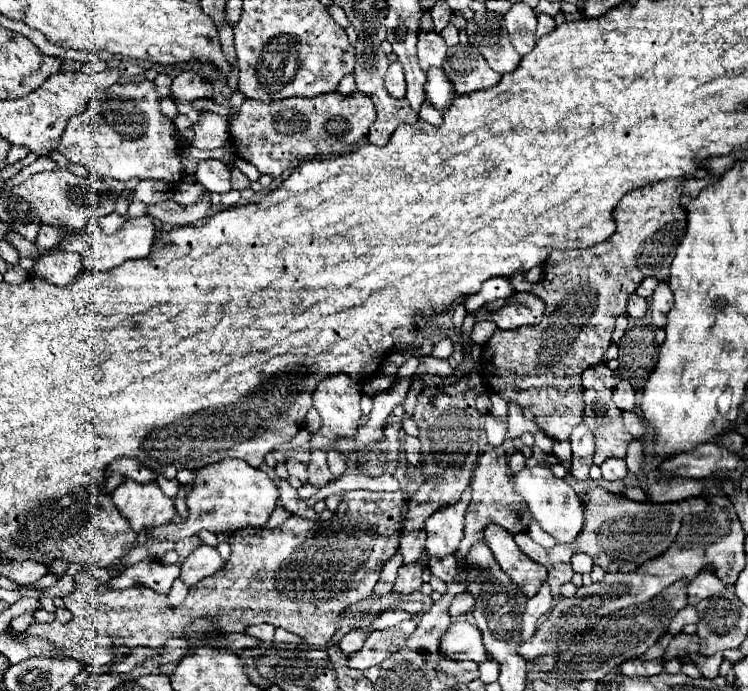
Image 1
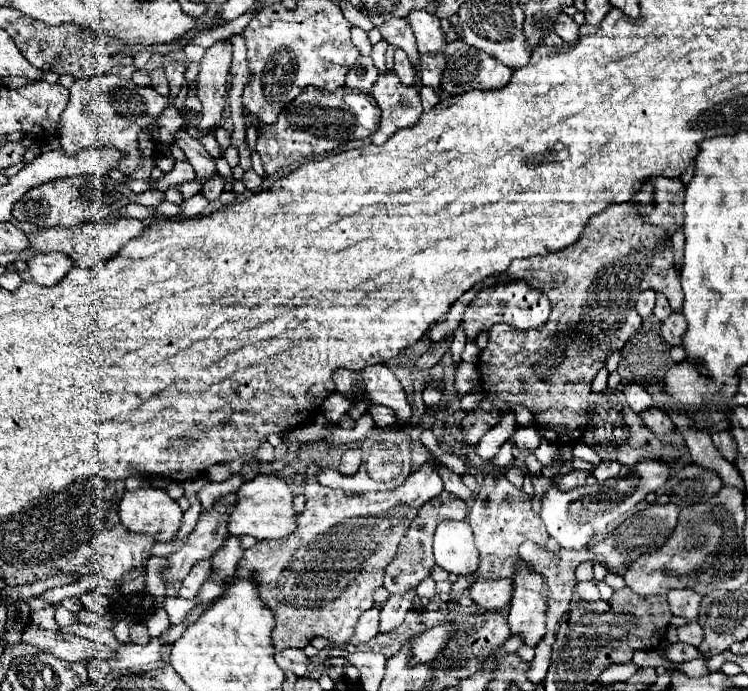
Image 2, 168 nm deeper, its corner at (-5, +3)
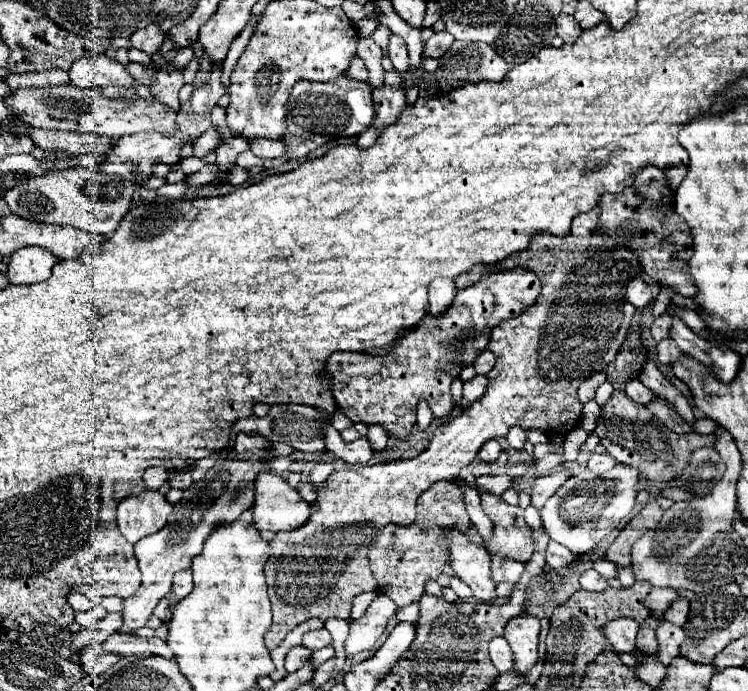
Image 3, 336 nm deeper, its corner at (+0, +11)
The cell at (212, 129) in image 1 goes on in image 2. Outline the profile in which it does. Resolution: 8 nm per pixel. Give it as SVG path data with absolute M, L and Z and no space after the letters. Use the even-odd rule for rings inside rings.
M230 39L218 41L212 47L208 47L200 61L196 95L202 103L200 125L198 125L202 131L208 131L222 119L222 109L226 105L226 91L228 91L226 85L228 85L230 61L232 61Z

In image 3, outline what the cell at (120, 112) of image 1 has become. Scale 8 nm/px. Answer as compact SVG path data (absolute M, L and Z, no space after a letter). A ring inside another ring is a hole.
M105 55L79 59L69 71L71 85L81 89L93 89L95 93L109 99L139 99L134 79L127 73L126 66Z

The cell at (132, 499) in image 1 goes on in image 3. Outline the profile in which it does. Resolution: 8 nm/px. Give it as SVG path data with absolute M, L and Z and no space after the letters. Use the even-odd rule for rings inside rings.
M145 489L139 495L129 495L117 505L117 527L129 543L157 533L167 525L171 503L159 491Z

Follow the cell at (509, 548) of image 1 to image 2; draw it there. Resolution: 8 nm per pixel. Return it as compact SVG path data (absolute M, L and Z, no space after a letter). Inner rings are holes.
M524 563L512 577L514 599L510 603L508 627L524 645L536 647L546 633L546 581L542 575L528 571Z

